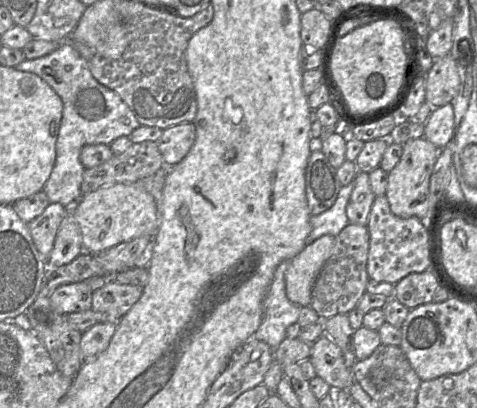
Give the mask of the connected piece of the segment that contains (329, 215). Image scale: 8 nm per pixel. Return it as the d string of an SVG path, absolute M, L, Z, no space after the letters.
M354 180L340 188L334 204L327 211L310 217L311 231L306 238L306 245L323 235L337 236L349 224L346 205L353 188Z

